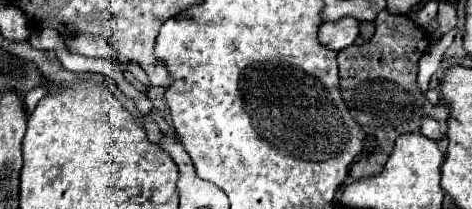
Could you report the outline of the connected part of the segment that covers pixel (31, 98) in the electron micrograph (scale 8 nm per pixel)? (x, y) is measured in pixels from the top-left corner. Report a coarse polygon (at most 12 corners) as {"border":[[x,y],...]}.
{"border":[[38,85],[26,93],[28,113],[36,107],[36,103],[44,97],[46,85]]}

